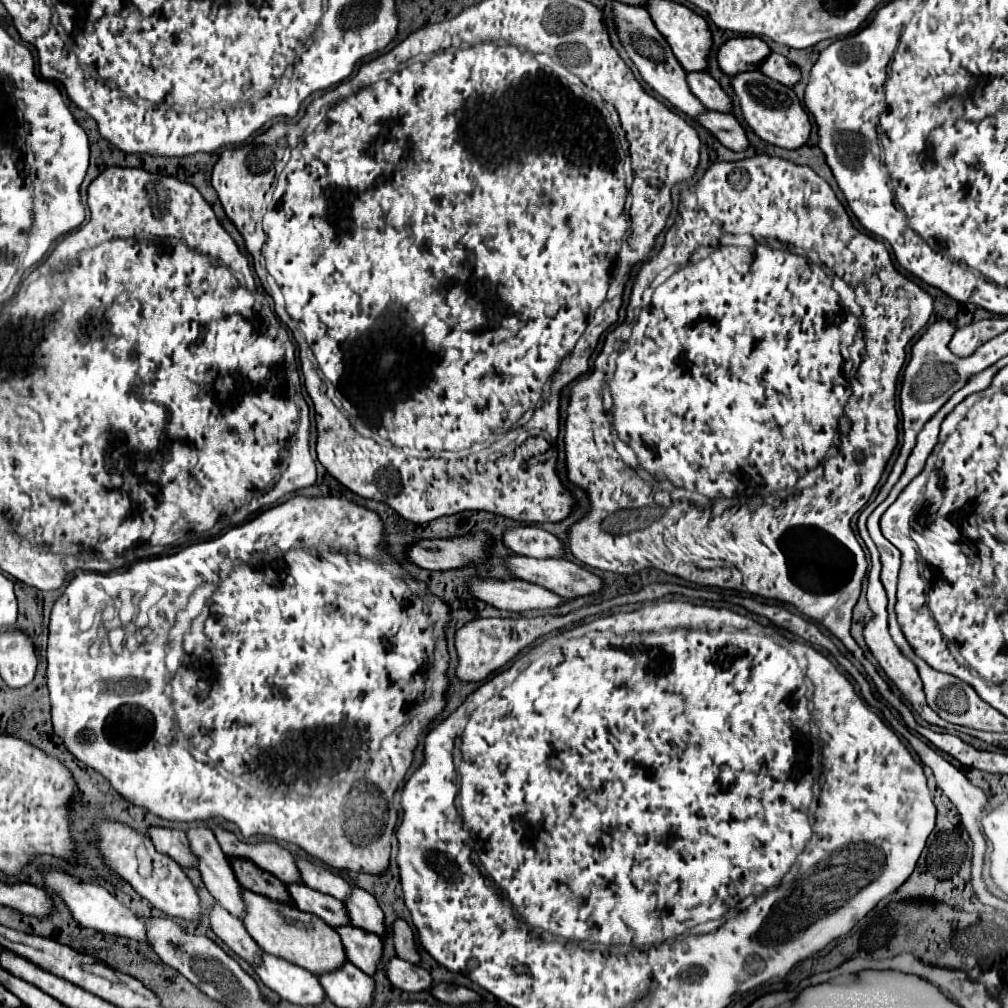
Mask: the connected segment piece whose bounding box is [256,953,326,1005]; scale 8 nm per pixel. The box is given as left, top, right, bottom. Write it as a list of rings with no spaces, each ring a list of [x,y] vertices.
[[[264,953],[256,973],[266,987],[294,1005],[320,1005],[326,999],[318,977],[280,957]]]

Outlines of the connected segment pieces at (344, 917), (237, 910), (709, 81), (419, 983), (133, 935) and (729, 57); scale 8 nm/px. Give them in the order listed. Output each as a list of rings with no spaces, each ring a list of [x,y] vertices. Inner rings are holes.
[[[288,885],[288,891],[300,909],[306,909],[306,913],[314,913],[316,917],[322,917],[322,921],[326,921],[330,927],[336,929],[338,925],[350,925],[350,917],[342,901],[318,893],[310,887]]]
[[[196,827],[188,831],[188,839],[192,851],[200,857],[198,871],[202,873],[206,889],[216,899],[216,903],[220,903],[226,911],[230,911],[234,917],[242,921],[242,913],[246,913],[246,905],[242,905],[240,885],[214,833],[206,827]]]
[[[688,73],[688,85],[706,109],[732,113],[732,99],[722,91],[718,81],[712,79],[708,73]]]
[[[394,957],[388,963],[386,973],[394,987],[408,991],[408,993],[420,993],[420,991],[426,991],[432,987],[432,975],[424,967],[412,965],[398,957]]]
[[[44,871],[44,881],[46,881],[48,889],[62,895],[62,899],[70,907],[74,919],[82,927],[90,927],[90,929],[96,929],[100,933],[120,935],[120,937],[128,937],[128,939],[134,939],[140,943],[148,943],[146,925],[142,925],[142,921],[128,907],[124,907],[114,895],[110,895],[104,887],[92,885],[92,883],[82,883],[80,879],[68,875],[66,871]]]
[[[736,37],[726,41],[718,51],[718,65],[726,75],[738,75],[744,71],[758,71],[762,59],[770,55],[770,47],[758,37]]]

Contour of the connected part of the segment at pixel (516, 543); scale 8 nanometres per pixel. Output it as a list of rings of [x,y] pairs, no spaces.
[[[536,525],[508,529],[504,533],[504,543],[518,555],[536,559],[564,559],[564,543]]]

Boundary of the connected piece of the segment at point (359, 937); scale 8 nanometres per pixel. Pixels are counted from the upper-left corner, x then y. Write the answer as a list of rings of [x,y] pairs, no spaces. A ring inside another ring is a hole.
[[[338,927],[342,945],[350,963],[368,975],[374,975],[382,959],[382,939],[376,933],[368,933],[358,927]]]

